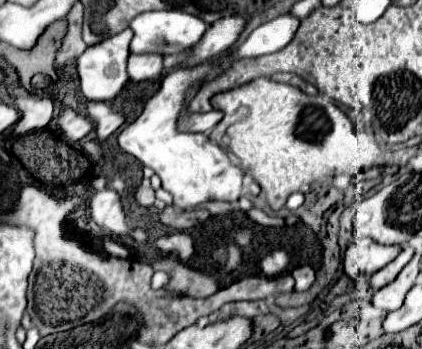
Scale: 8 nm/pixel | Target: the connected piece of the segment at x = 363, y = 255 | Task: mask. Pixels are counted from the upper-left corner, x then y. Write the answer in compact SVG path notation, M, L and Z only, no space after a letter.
M355 239L343 259L345 273L351 277L351 269L355 269L361 275L373 275L381 267L385 267L393 257L397 257L401 247L395 245L377 245L375 241L369 239Z

